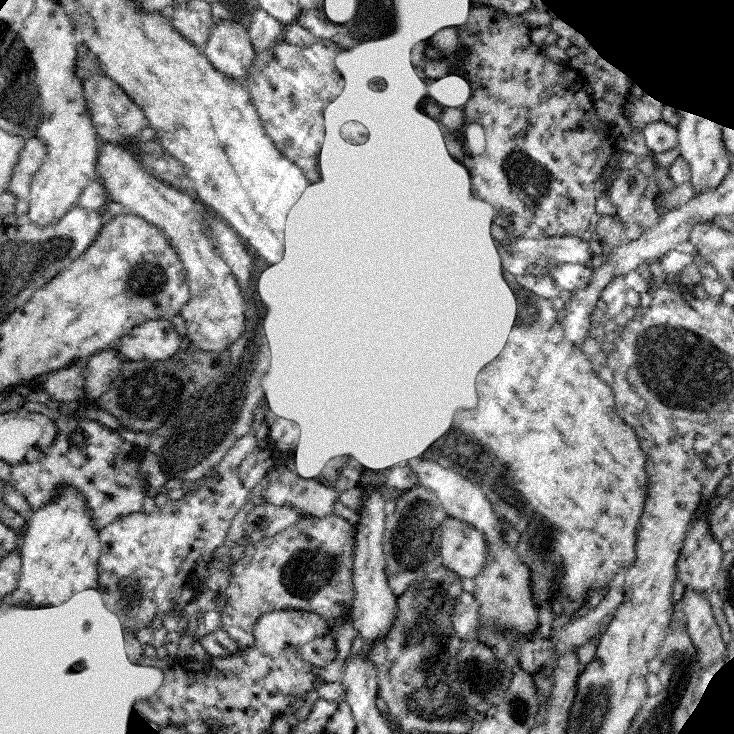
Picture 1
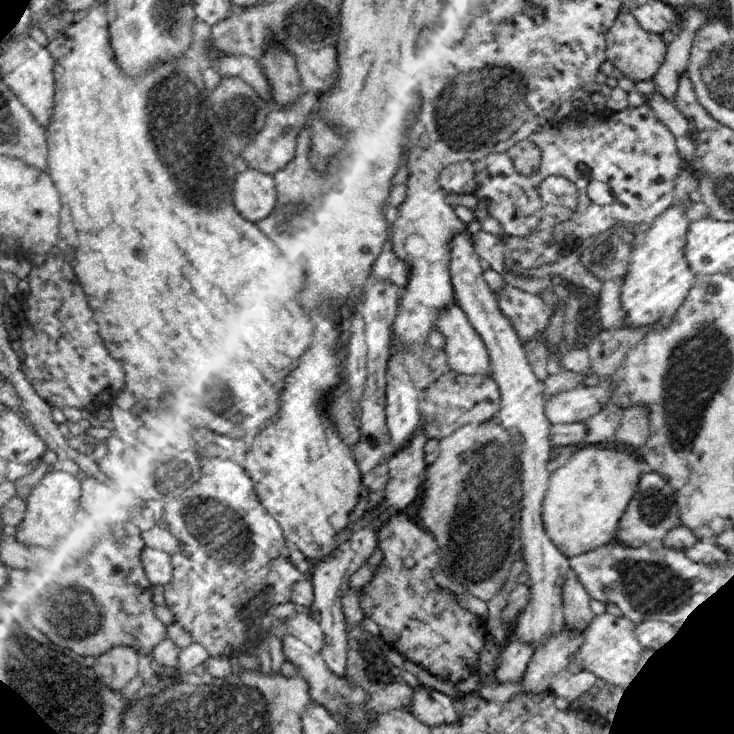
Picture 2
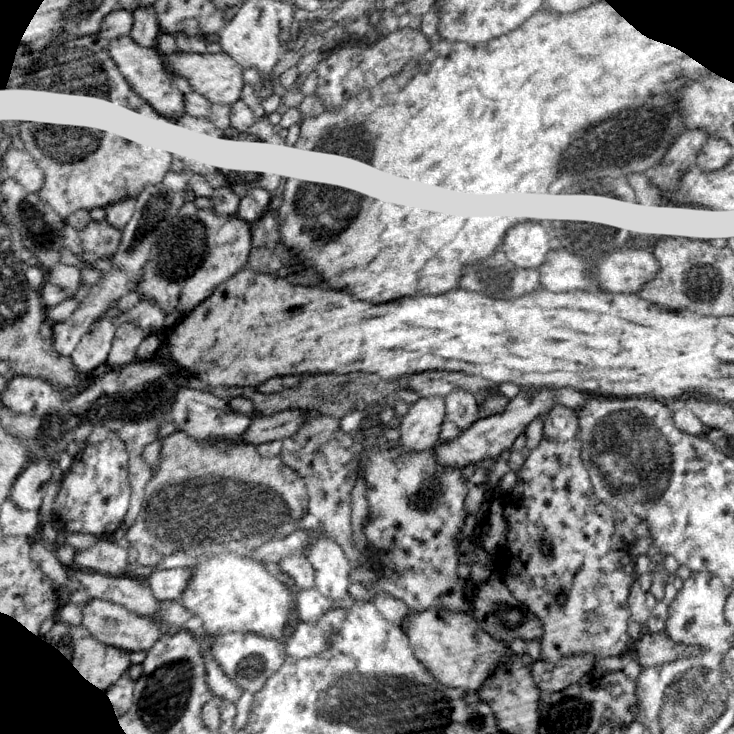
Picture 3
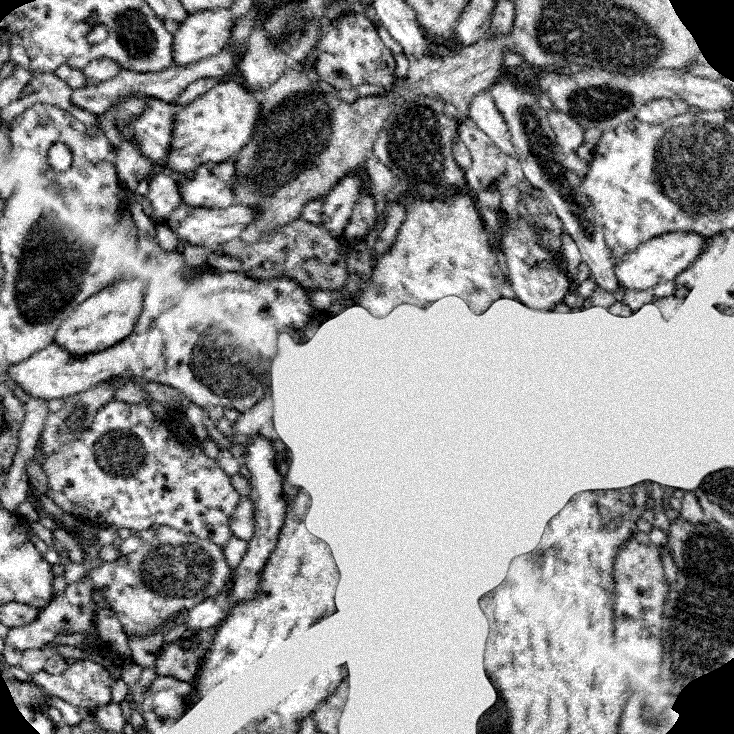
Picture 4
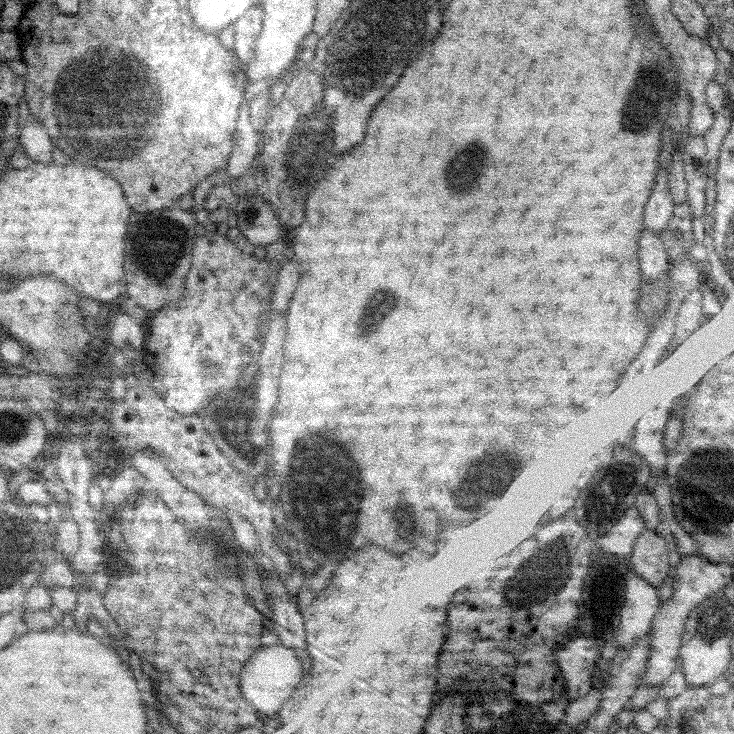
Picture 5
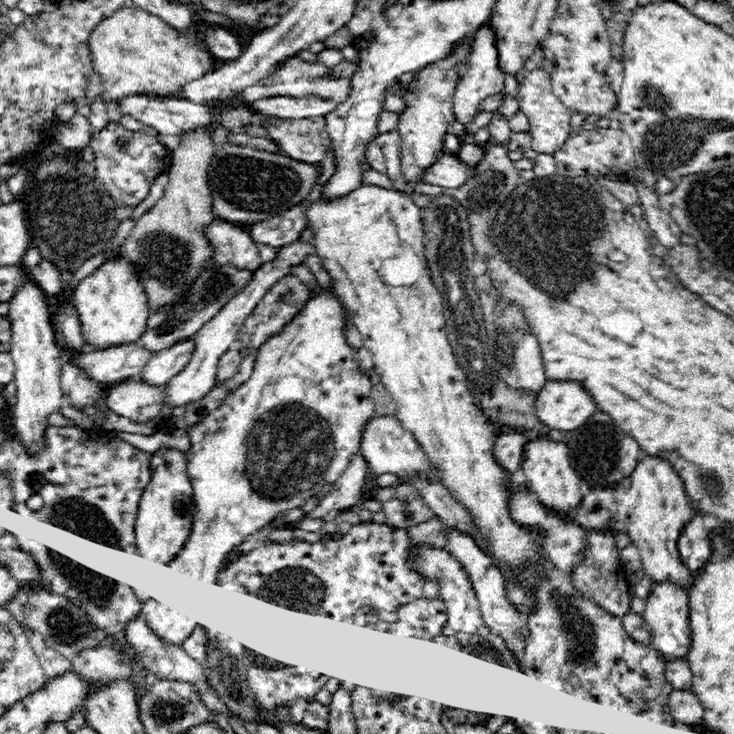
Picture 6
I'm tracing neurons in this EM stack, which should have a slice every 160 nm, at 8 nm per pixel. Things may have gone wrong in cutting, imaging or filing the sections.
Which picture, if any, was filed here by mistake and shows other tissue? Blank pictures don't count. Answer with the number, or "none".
5

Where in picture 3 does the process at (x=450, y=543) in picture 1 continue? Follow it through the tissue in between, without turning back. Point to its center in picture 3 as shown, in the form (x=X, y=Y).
(x=527, y=245)

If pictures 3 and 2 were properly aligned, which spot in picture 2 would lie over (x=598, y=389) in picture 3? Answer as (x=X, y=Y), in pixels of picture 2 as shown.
(x=418, y=130)

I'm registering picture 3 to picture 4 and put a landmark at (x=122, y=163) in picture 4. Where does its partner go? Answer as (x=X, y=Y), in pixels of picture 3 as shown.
(x=282, y=654)

